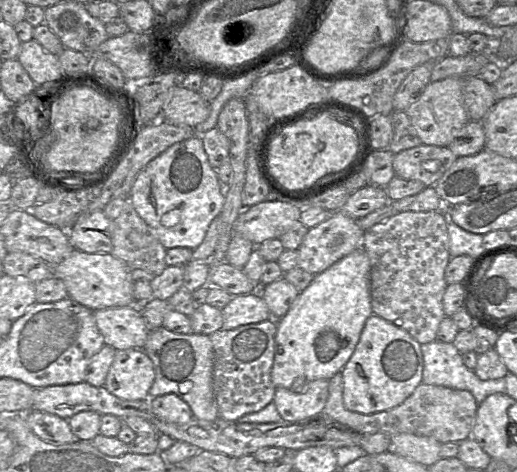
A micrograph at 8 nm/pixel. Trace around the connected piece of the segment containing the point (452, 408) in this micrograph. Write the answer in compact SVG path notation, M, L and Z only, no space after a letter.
M338 372L329 379L329 395L322 413L362 435L410 433L432 437L443 444L447 442L460 443L471 437L478 406L475 397L469 391L422 382L403 403L392 409L368 415L353 412L344 406L343 376Z

